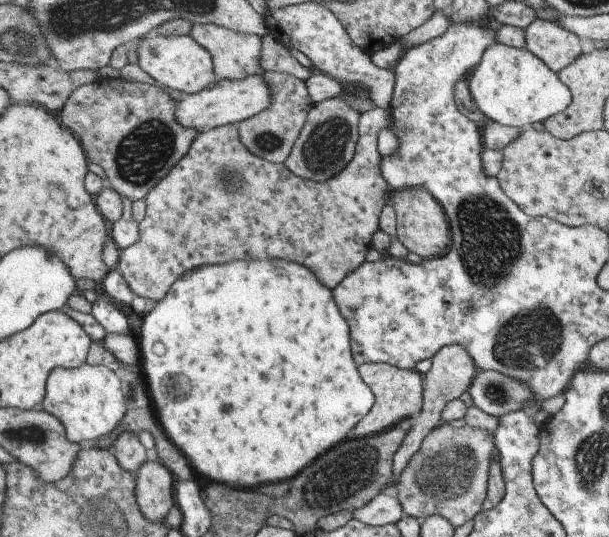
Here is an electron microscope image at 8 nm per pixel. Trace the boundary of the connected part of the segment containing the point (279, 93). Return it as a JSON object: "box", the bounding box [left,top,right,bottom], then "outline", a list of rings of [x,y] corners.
{"box":[238,72,315,164],"outline":[[[264,72],[265,80],[273,87],[272,105],[263,112],[238,123],[244,145],[257,156],[268,161],[284,164],[291,156],[296,141],[299,140],[309,113],[315,104],[310,95],[307,82],[288,73]]]}

